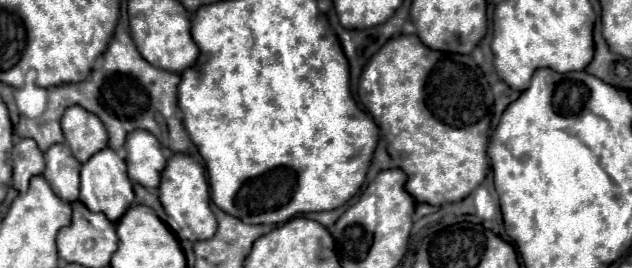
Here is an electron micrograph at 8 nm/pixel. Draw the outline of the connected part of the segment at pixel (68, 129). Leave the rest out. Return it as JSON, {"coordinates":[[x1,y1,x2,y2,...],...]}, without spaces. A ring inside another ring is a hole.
{"coordinates":[[72,106,62,116,62,132,76,160,86,162,108,144,108,134,100,118,82,106]]}

